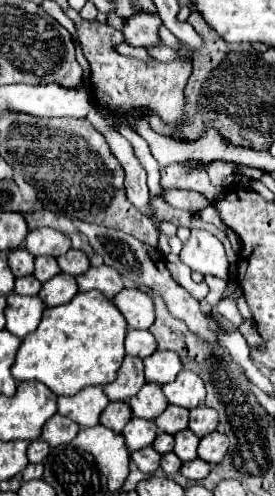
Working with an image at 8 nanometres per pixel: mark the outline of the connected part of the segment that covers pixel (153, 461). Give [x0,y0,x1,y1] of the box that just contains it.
[131,446,161,474]

